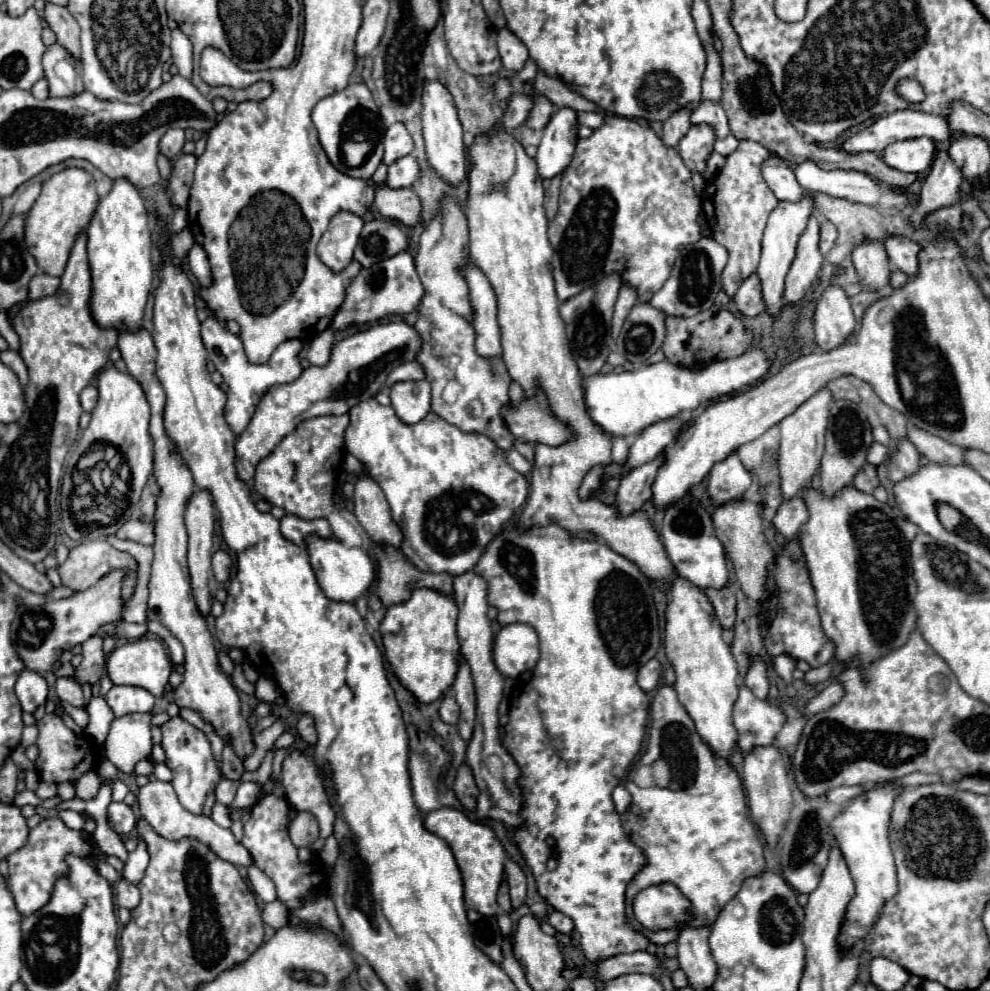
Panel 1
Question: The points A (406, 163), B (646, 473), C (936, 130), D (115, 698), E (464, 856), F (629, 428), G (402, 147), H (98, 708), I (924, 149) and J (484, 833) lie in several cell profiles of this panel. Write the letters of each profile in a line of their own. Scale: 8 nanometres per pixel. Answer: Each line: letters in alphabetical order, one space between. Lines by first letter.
A
B
C
D
E J
F
G
H
I

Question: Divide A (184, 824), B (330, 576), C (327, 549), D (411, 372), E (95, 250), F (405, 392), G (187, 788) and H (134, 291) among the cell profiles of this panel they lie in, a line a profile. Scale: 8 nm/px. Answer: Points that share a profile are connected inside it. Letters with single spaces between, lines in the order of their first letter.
A
B C
D
E H
F
G

